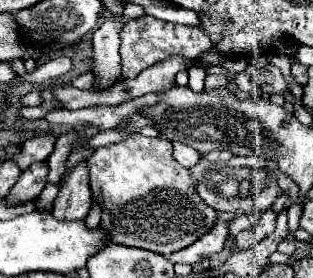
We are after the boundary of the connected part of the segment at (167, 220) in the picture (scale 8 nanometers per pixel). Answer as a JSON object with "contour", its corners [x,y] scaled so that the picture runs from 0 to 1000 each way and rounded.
{"contour":[[[412,482],[412,496],[387,504],[380,518],[348,518],[348,525],[329,525],[329,532],[310,532],[284,576],[284,626],[291,626],[291,691],[297,705],[310,712],[316,741],[329,748],[323,763],[323,820],[335,820],[355,849],[355,871],[361,878],[393,878],[393,885],[431,885],[431,892],[457,892],[457,899],[482,899],[482,906],[502,906],[502,914],[546,914],[546,906],[565,906],[565,899],[585,899],[597,892],[604,878],[617,878],[623,863],[636,863],[649,842],[661,842],[687,799],[693,799],[693,755],[668,748],[629,698],[629,647],[610,633],[610,619],[597,604],[585,604],[559,568],[553,568],[553,525],[546,511],[521,504],[521,496],[470,496],[470,489],[450,489],[450,482]]]}

